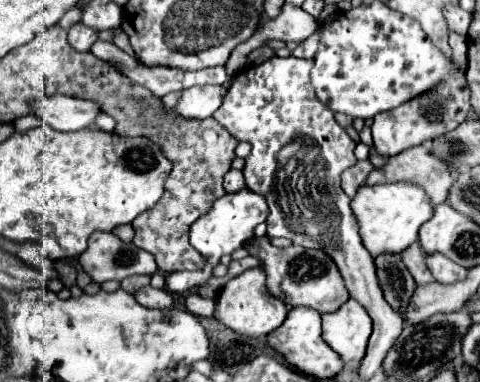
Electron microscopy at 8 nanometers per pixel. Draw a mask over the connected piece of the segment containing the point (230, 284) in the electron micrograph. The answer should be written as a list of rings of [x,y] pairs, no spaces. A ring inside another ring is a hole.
[[[262,266],[246,270],[240,276],[228,280],[226,286],[222,288],[222,292],[218,294],[216,312],[214,312],[214,318],[218,322],[222,322],[224,326],[232,328],[234,332],[238,332],[242,336],[250,336],[250,338],[270,334],[286,320],[286,316],[288,316],[288,306],[282,300],[276,300],[276,296],[272,296],[268,292],[266,272]]]

